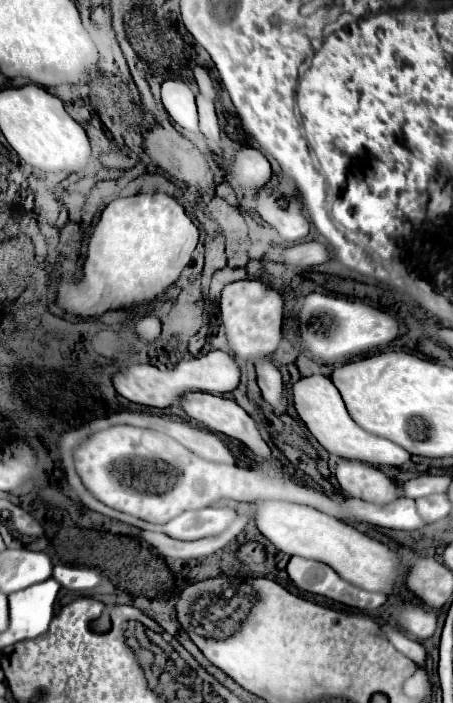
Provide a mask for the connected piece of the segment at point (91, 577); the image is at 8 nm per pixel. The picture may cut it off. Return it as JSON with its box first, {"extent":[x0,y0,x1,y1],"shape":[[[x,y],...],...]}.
{"extent":[53,566,101,590],"shape":[[[53,566],[53,578],[67,590],[91,590],[101,582],[101,572],[97,568],[77,568],[77,566]]]}

